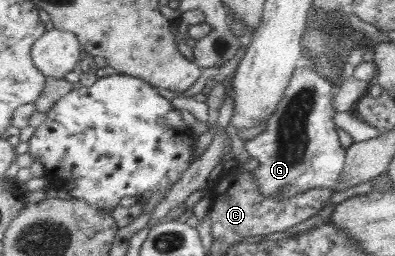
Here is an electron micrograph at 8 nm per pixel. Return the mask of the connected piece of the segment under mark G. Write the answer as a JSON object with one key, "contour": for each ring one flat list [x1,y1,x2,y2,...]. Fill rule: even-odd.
{"contour":[[298,67,294,70,284,96,276,105,276,111,270,114,267,128,256,138,246,140,244,150,251,155,252,161,258,163,253,174,257,184,261,187,261,194,275,200,285,200,296,194,312,189,336,189,342,178,345,166,345,150,341,146,338,136,338,126,334,123,336,109,332,100,336,96,338,83,328,81,318,74,312,67]]}

